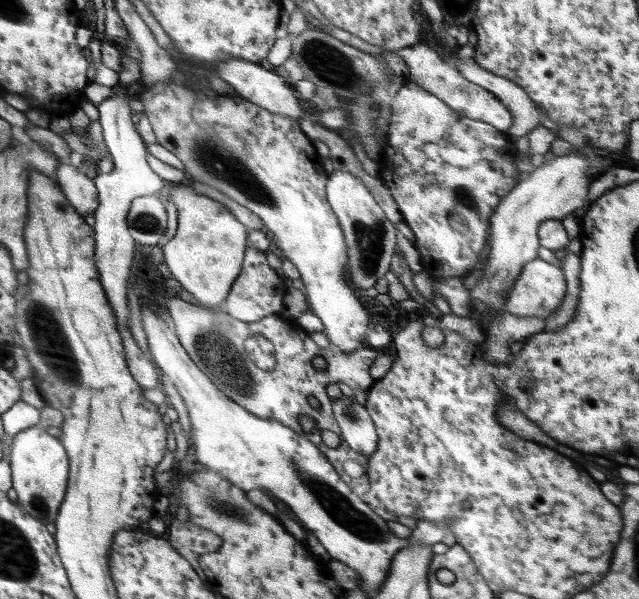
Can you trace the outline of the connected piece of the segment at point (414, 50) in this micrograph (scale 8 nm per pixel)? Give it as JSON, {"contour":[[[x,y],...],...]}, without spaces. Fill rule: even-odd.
{"contour":[[[422,41],[390,53],[394,56],[400,56],[406,63],[408,67],[407,82],[414,82],[421,86],[442,102],[447,103],[452,110],[472,120],[487,122],[503,132],[512,126],[513,118],[509,108],[502,104],[493,92],[464,78],[460,71],[456,70],[452,64],[444,62],[434,49],[426,46]]]}

